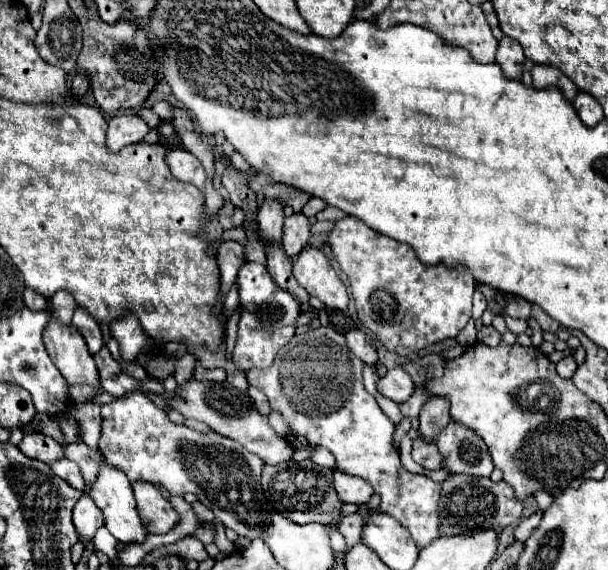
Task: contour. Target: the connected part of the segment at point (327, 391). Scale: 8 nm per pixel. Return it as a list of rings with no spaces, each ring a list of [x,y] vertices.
[[[319,327],[311,329],[305,335],[295,335],[291,343],[287,343],[279,355],[275,357],[275,363],[269,369],[249,369],[247,381],[249,385],[261,389],[271,403],[273,411],[279,411],[287,421],[293,433],[301,433],[309,439],[311,445],[321,445],[337,459],[339,471],[347,475],[355,475],[371,483],[375,493],[381,495],[381,511],[395,517],[415,539],[417,547],[423,549],[427,543],[431,543],[439,535],[439,497],[441,497],[441,485],[429,479],[427,475],[409,473],[403,469],[399,461],[399,449],[395,447],[395,423],[381,411],[377,405],[377,399],[367,393],[363,387],[363,361],[355,357],[341,333],[337,333],[331,327]]]

